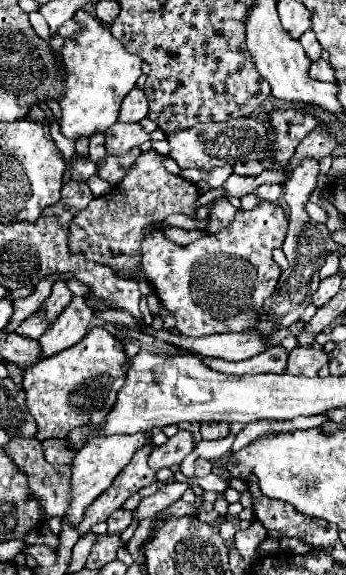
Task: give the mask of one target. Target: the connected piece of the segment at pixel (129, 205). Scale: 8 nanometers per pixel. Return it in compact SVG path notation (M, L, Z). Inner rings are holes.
M155 150L141 152L141 156L137 156L137 164L133 164L133 168L129 170L129 176L125 176L125 180L121 180L121 184L113 186L111 192L107 192L105 196L93 198L85 210L77 212L77 216L73 218L73 224L69 226L69 248L71 248L71 252L83 252L93 262L111 266L119 274L125 274L125 270L133 272L139 268L139 258L141 258L139 244L141 244L143 236L147 232L151 232L151 224L163 220L169 214L193 216L195 202L197 202L195 184L183 180L179 174L169 174L161 162L161 154L157 154Z

